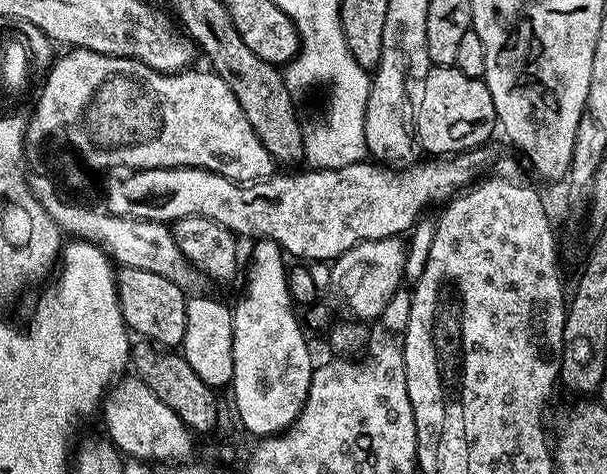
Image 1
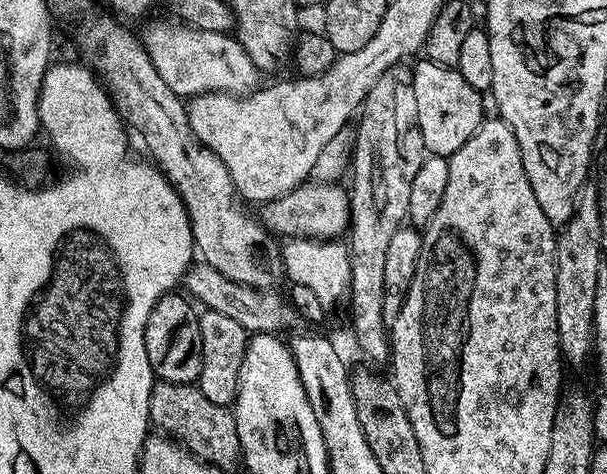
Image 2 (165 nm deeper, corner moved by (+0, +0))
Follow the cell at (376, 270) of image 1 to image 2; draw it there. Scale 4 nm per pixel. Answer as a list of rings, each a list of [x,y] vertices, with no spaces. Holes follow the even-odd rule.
[[[193,263],[188,270],[187,284],[187,295],[197,305],[204,304],[200,306],[203,306],[209,312],[227,314],[229,318],[234,318],[234,322],[238,322],[238,326],[242,326],[250,334],[257,332],[284,334],[287,328],[292,328],[295,324],[298,324],[296,310],[287,295],[279,296],[279,291],[276,290],[242,286],[238,282],[226,278],[226,274],[218,274],[218,270],[214,270],[214,266],[209,264]]]

